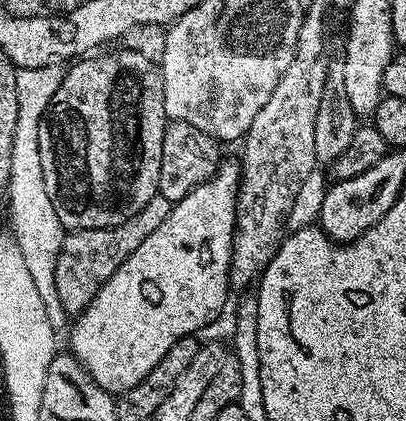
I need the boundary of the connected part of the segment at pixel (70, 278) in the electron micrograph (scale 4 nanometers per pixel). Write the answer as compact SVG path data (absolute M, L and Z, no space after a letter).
M157 192L144 207L134 212L134 216L130 216L130 220L122 224L110 228L74 230L65 233L64 243L58 252L54 283L57 284L58 299L64 305L68 316L80 314L88 307L102 288L102 284L106 284L106 280L110 280L110 276L114 276L114 272L122 268L130 252L135 252L138 244L142 244L142 240L147 240L154 232L158 232L162 220L170 216L173 205L170 200L166 200L166 196Z

